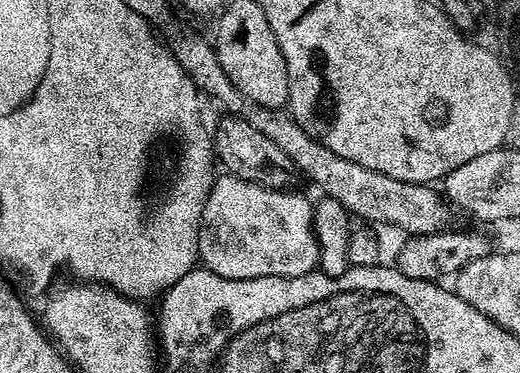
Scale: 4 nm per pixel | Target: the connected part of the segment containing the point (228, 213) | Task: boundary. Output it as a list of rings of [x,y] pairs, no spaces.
[[[222,174],[211,183],[204,206],[198,255],[220,278],[251,280],[265,276],[300,278],[318,268],[312,200],[295,190],[265,188],[239,176]]]

